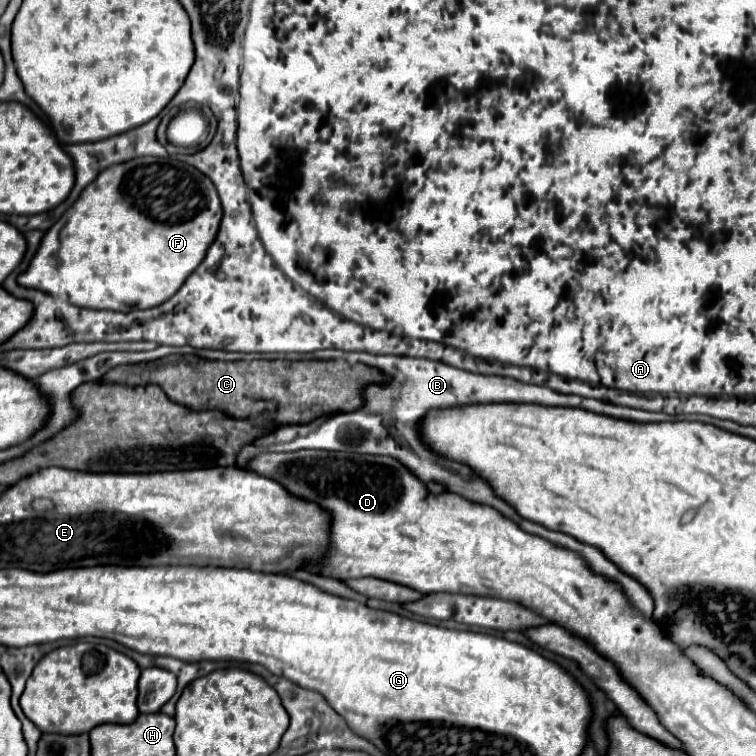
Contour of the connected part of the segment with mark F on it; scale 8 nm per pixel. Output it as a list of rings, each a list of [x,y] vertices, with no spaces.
[[[137,157],[131,159],[127,163],[119,163],[115,167],[109,167],[107,171],[101,171],[97,175],[97,179],[85,187],[83,195],[75,201],[75,205],[45,233],[41,247],[37,251],[37,255],[31,261],[31,267],[17,277],[17,281],[23,287],[33,287],[33,289],[41,289],[45,293],[51,293],[55,297],[65,297],[71,303],[75,303],[77,307],[87,307],[87,309],[111,309],[111,311],[135,311],[135,309],[151,309],[155,305],[161,305],[163,301],[167,301],[169,297],[173,297],[179,287],[185,283],[185,279],[201,265],[201,261],[207,255],[209,245],[215,241],[217,231],[219,231],[219,223],[223,217],[223,209],[221,209],[221,201],[219,195],[215,191],[215,185],[211,183],[211,179],[207,175],[203,175],[199,169],[175,159],[163,159],[163,157]]]

